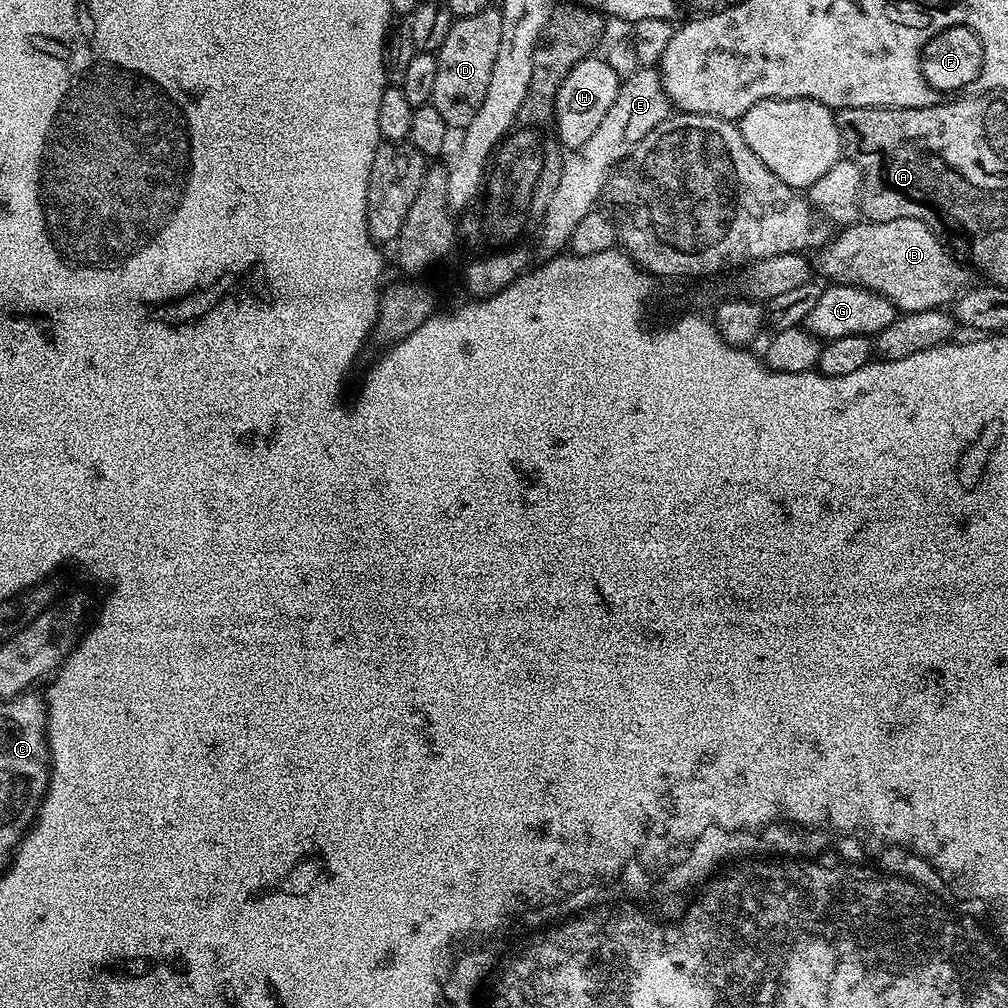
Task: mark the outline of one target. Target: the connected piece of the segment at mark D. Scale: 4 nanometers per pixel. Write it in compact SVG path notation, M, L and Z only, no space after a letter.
M489 6L473 16L462 16L451 21L444 41L435 50L438 74L434 77L434 94L430 101L434 110L442 114L449 129L463 130L478 114L486 86L490 86L490 70L498 58L498 42L502 42L502 14L500 8Z

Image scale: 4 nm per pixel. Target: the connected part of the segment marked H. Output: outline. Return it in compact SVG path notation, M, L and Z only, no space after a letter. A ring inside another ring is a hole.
M593 54L585 60L579 60L560 82L554 105L554 125L559 141L565 149L582 146L582 142L586 142L586 138L594 134L595 128L602 123L606 110L610 110L620 89L622 77L611 68L607 59L600 57L599 60L598 57L599 55Z

